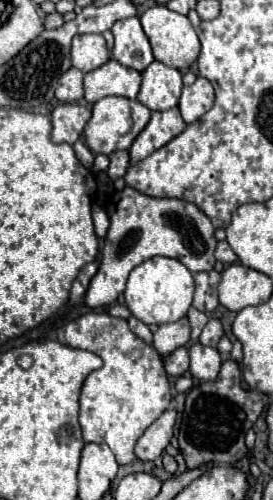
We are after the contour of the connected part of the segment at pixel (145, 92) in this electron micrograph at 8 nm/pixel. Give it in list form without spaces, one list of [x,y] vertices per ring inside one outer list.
[[[155,60],[143,72],[143,82],[141,82],[137,100],[145,104],[149,110],[163,112],[177,106],[181,88],[183,88],[183,82],[181,82],[179,70],[169,68]]]

